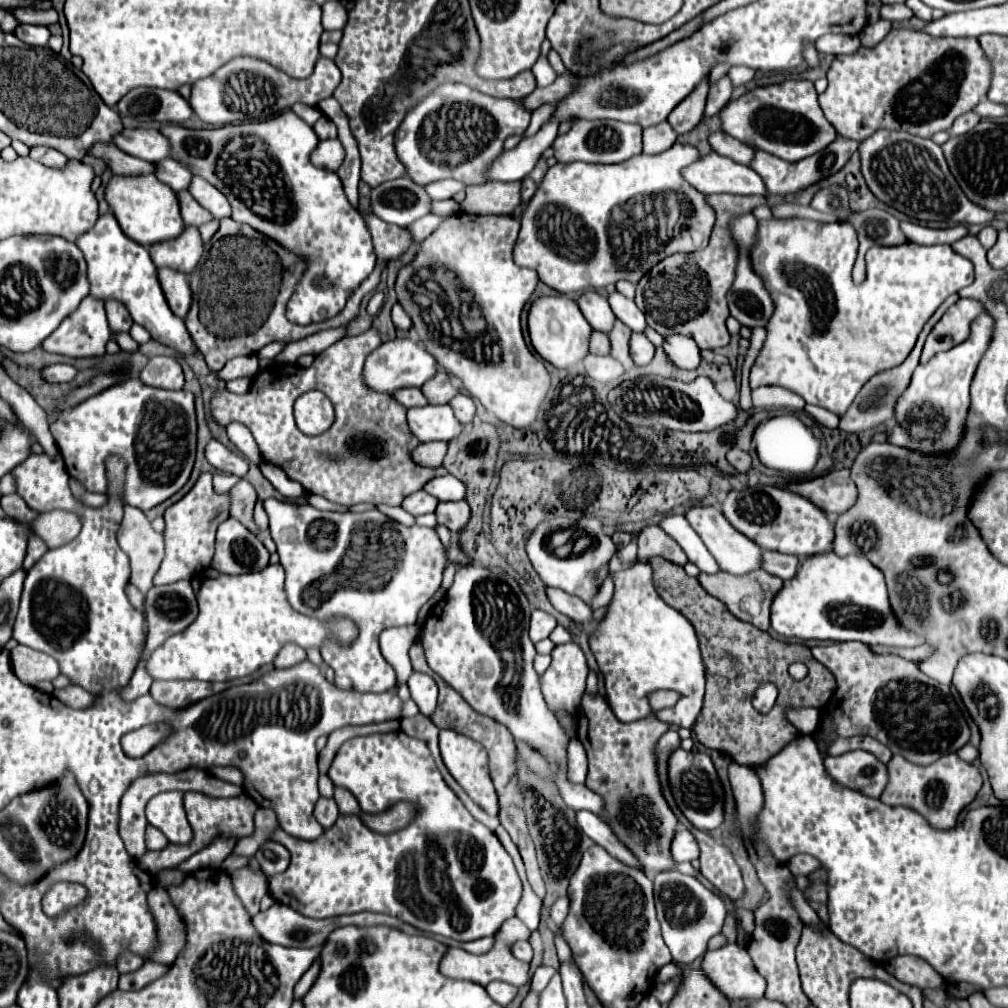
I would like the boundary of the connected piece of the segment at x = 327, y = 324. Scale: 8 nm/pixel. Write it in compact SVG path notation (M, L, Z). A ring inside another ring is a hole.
M371 210L363 214L363 220L367 224L367 230L373 238L373 248L377 256L377 264L373 274L365 279L359 288L353 292L353 296L347 300L347 306L333 318L309 324L309 326L297 326L287 320L285 306L289 302L289 294L293 294L295 286L299 284L307 262L303 256L287 250L285 246L277 244L271 238L249 238L243 234L231 234L221 236L219 240L211 240L207 246L207 252L199 264L199 268L191 274L189 284L193 290L193 304L185 318L185 326L197 346L197 350L203 354L207 366L215 372L223 368L223 364L235 356L247 356L257 354L265 344L283 340L293 342L305 336L311 336L325 328L335 328L341 324L349 324L359 310L359 304L365 294L373 292L381 280L383 264L401 258L407 248L413 242L413 236L409 230L391 226L383 220L379 220Z

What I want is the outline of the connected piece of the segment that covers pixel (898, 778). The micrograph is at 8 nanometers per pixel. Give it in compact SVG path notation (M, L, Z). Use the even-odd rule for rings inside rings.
M957 754L941 756L931 766L917 766L903 756L893 756L887 764L889 768L889 784L881 796L881 800L889 806L907 806L921 816L927 818L935 828L953 828L959 812L973 802L977 792L981 790L983 778L981 772L971 764L961 760Z

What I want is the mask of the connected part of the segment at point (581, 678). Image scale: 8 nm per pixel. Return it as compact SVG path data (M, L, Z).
M577 642L559 644L551 652L553 662L541 676L541 692L555 712L559 708L575 714L587 680L587 660Z

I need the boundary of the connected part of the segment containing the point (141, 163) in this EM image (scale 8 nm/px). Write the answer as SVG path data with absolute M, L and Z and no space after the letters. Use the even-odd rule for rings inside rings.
M103 144L103 148L95 148L93 156L99 156L103 160L107 158L109 168L117 176L145 176L145 174L155 172L155 166L151 162L129 156L129 154L121 152L115 144Z

